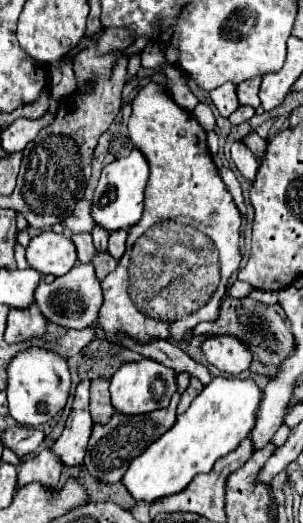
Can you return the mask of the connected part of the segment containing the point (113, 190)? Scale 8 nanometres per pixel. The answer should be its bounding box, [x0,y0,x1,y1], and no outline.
[91,149,149,231]

